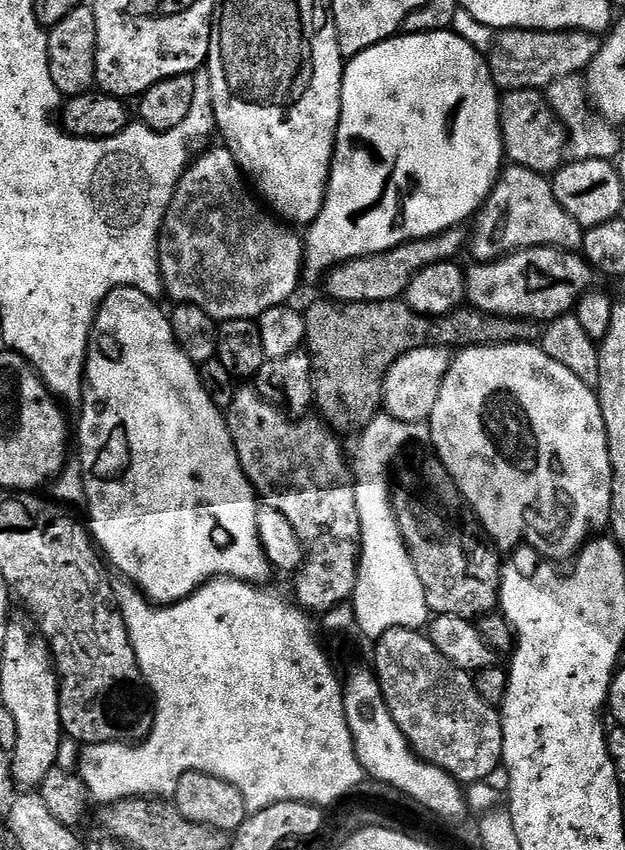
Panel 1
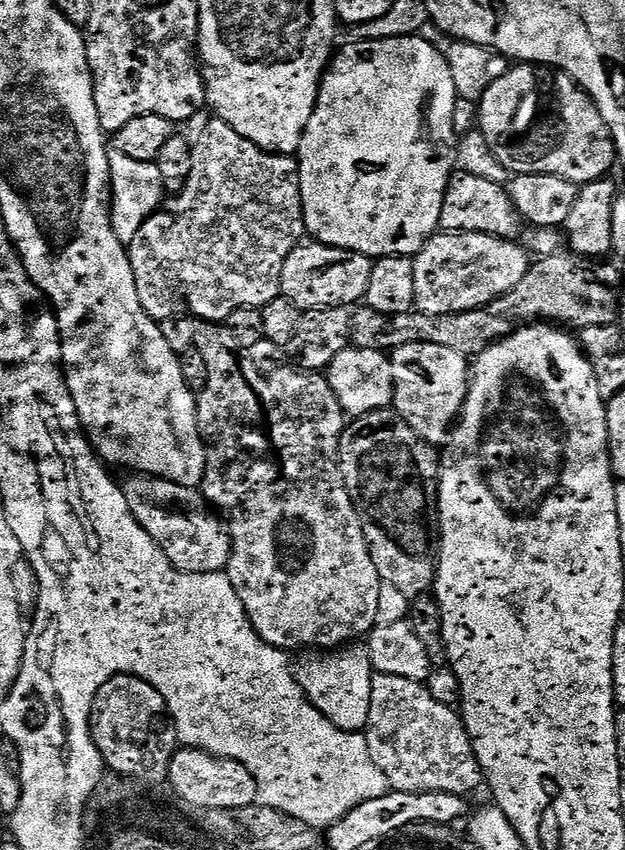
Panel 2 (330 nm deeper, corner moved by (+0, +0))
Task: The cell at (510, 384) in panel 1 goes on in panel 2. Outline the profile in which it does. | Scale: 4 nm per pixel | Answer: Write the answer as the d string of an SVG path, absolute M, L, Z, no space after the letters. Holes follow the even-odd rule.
M411 344L395 349L392 361L392 404L409 428L421 434L447 433L469 399L469 361L437 344Z

